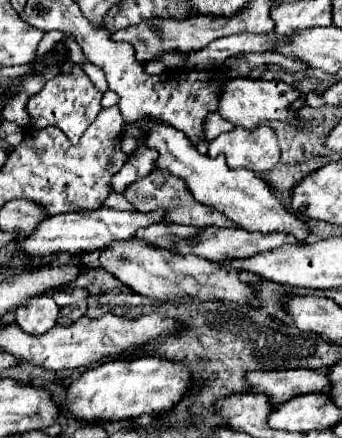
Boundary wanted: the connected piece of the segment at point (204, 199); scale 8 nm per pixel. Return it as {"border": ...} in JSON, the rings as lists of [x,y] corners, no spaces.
{"border":[[[141,118],[135,124],[145,134],[145,146],[159,152],[155,166],[159,170],[169,170],[177,178],[183,178],[185,186],[189,188],[189,192],[195,196],[197,202],[221,210],[223,214],[227,214],[227,218],[231,218],[241,228],[251,232],[265,232],[265,234],[285,232],[285,234],[293,234],[297,240],[305,240],[309,236],[309,228],[299,218],[289,214],[281,206],[281,202],[271,194],[271,190],[267,188],[267,182],[257,178],[253,172],[247,172],[245,168],[231,170],[225,164],[223,156],[217,156],[217,158],[201,156],[183,132],[167,124],[161,124],[149,118]]]}

